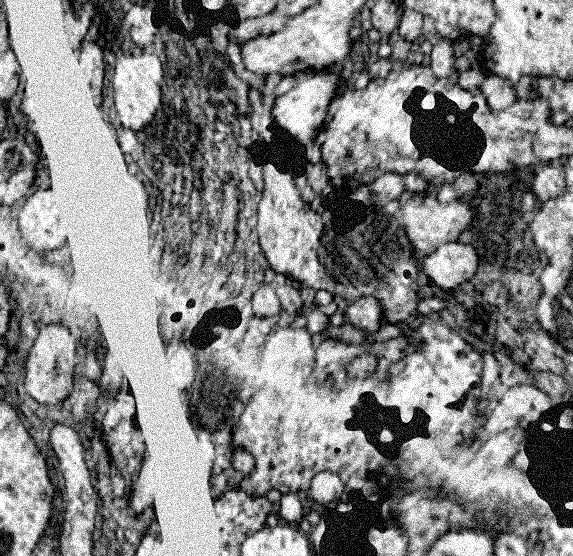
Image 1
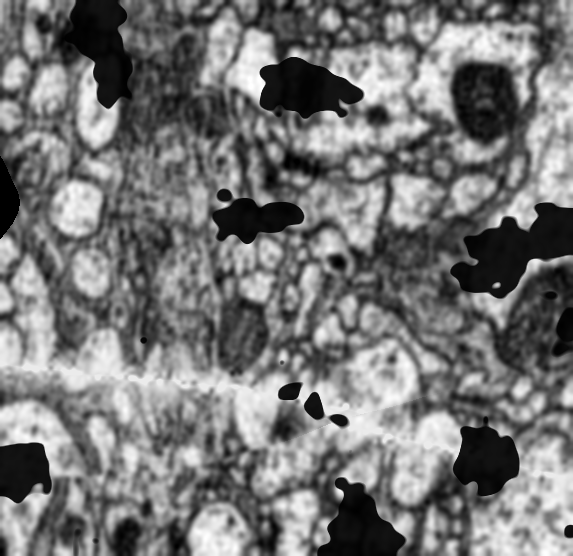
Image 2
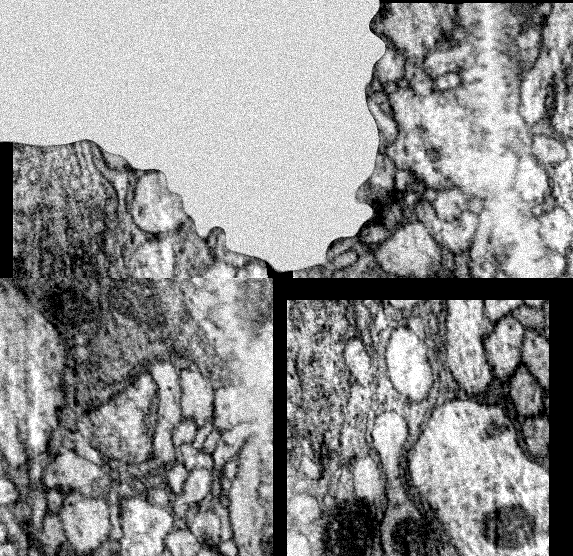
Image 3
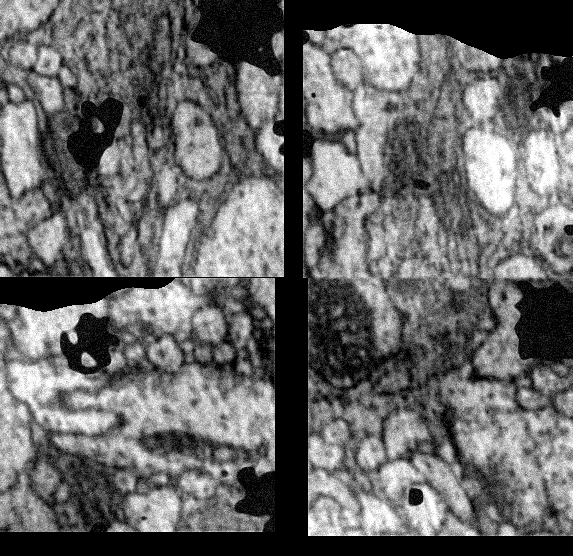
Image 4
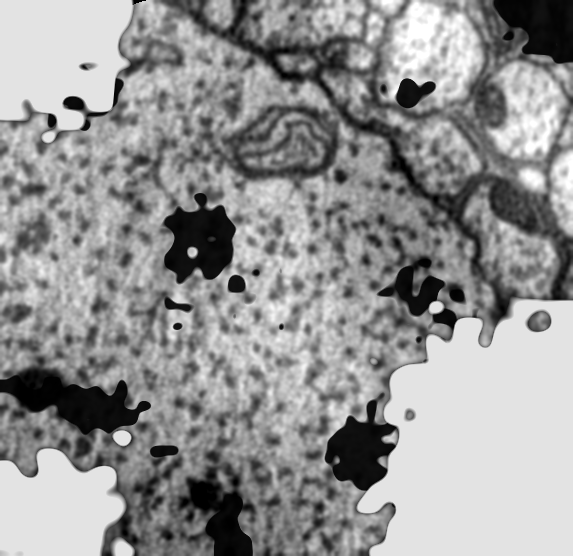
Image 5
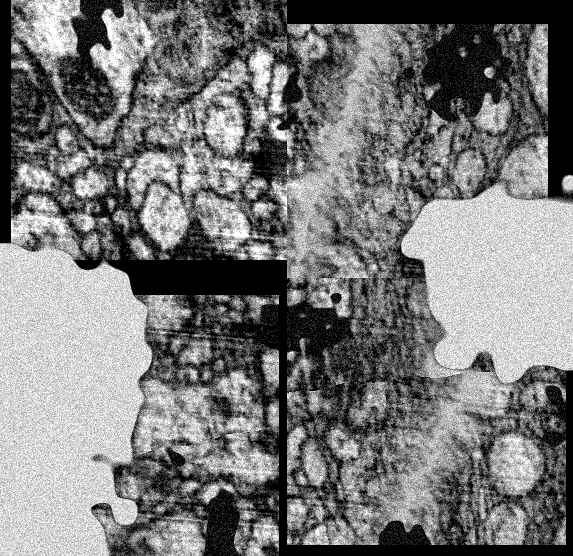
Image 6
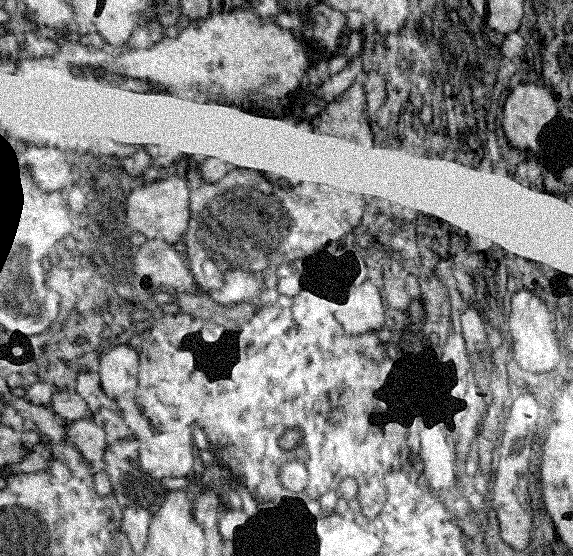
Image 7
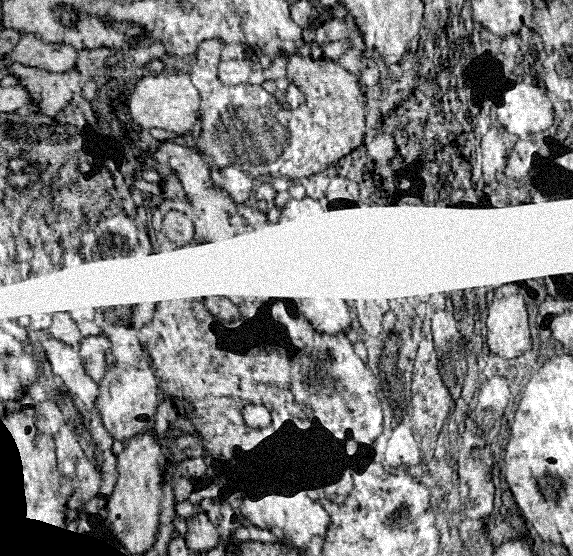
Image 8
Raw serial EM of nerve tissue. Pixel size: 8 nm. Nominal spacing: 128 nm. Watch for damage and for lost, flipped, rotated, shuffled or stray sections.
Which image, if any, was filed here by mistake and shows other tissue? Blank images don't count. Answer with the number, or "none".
5

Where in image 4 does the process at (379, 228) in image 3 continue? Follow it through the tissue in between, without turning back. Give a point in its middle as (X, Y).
(125, 481)

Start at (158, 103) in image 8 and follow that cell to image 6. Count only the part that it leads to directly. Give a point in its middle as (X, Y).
(178, 539)

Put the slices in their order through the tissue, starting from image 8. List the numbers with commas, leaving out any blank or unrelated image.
8, 7, 1, 4, 2, 6, 3

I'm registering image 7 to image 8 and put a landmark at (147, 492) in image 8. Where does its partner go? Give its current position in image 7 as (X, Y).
(189, 533)

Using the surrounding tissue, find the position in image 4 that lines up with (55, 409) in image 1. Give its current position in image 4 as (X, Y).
(194, 180)

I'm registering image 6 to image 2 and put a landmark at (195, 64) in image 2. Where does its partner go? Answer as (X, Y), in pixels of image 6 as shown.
(336, 354)

